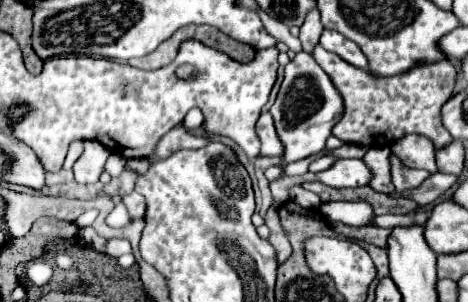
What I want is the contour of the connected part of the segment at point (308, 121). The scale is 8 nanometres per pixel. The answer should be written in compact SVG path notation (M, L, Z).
M300 51L284 69L284 81L280 85L278 97L270 109L278 139L284 147L284 165L312 157L324 149L330 129L342 117L342 97L332 85L330 77L320 69L312 55Z

